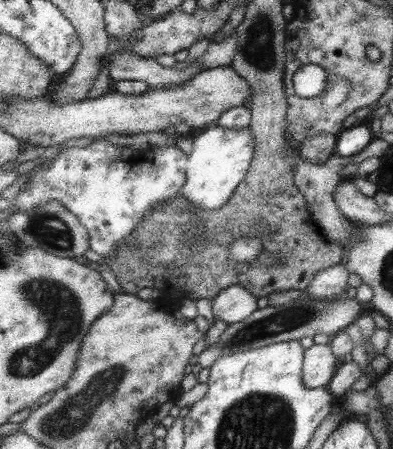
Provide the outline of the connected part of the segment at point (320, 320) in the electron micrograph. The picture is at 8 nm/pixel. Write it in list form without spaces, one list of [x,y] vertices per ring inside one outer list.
[[[301,292],[296,300],[290,300],[283,306],[266,305],[262,309],[256,309],[245,320],[228,325],[218,342],[204,348],[197,356],[198,364],[201,368],[210,368],[212,362],[225,354],[260,348],[272,343],[298,341],[304,337],[312,339],[315,334],[331,337],[353,324],[359,318],[360,310],[360,303],[355,298],[348,298],[345,293],[334,300],[316,300]]]

